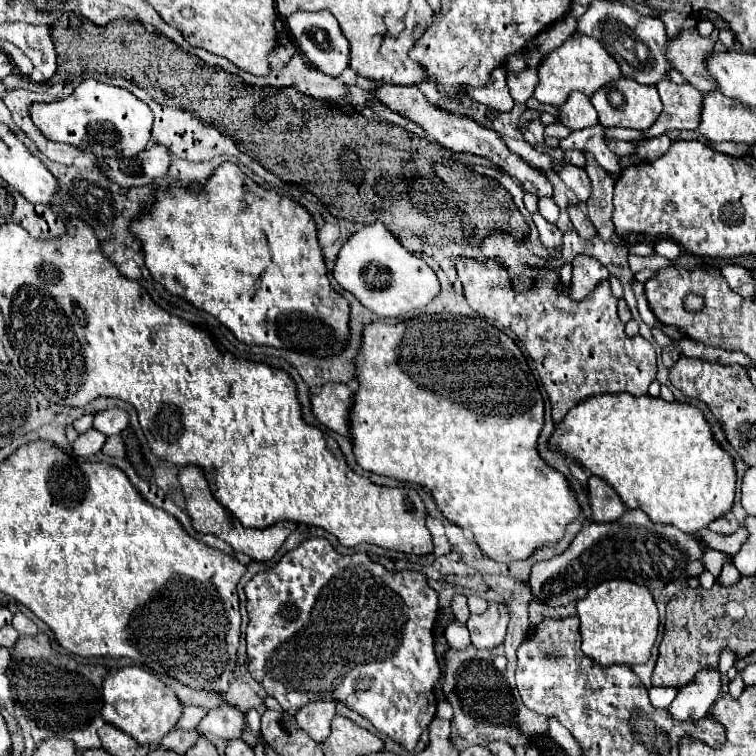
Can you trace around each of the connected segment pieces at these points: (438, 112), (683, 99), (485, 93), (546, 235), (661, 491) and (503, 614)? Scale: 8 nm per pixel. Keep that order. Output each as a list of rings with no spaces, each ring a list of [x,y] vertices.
[[[380,85],[372,91],[374,99],[378,99],[382,105],[386,105],[388,109],[392,109],[394,113],[398,113],[400,117],[420,125],[424,129],[424,133],[428,135],[428,139],[434,139],[436,143],[440,143],[442,147],[446,149],[452,149],[456,153],[470,153],[470,155],[480,155],[480,157],[486,157],[488,161],[492,161],[498,169],[502,169],[504,173],[508,173],[510,177],[514,177],[516,181],[520,181],[520,185],[538,195],[538,197],[550,197],[552,195],[552,183],[546,179],[546,175],[534,167],[530,167],[522,157],[514,155],[506,143],[502,141],[502,137],[488,129],[488,127],[482,127],[480,123],[476,123],[472,117],[466,117],[466,115],[456,115],[452,111],[444,111],[436,105],[430,105],[428,99],[424,97],[424,93],[418,89],[418,87],[396,87],[396,85]]]
[[[660,81],[656,83],[664,109],[658,121],[645,131],[645,139],[666,133],[668,129],[690,129],[698,127],[698,105],[702,105],[702,93],[692,85],[676,85]]]
[[[496,67],[486,85],[474,87],[474,89],[468,87],[466,93],[468,93],[468,97],[472,97],[496,111],[510,111],[514,107],[514,101],[506,87],[506,69],[504,67]]]
[[[538,211],[532,215],[532,219],[534,219],[534,225],[536,225],[538,233],[540,233],[540,241],[546,245],[548,251],[552,251],[552,249],[556,249],[556,247],[562,245],[562,233],[560,233],[560,229],[558,229],[556,225],[546,223],[546,221],[540,217]]]
[[[614,393],[614,395],[594,395],[594,397],[588,397],[584,399],[582,403],[578,403],[576,407],[572,407],[568,411],[568,415],[562,419],[560,425],[556,425],[552,437],[550,437],[550,449],[558,449],[570,457],[574,457],[582,467],[590,469],[590,473],[602,477],[608,485],[612,485],[616,489],[616,493],[620,495],[622,503],[628,507],[628,509],[642,509],[654,523],[666,523],[666,525],[674,525],[678,527],[680,531],[684,533],[698,533],[700,529],[706,529],[710,521],[726,515],[732,505],[734,505],[734,489],[736,489],[736,467],[734,467],[734,459],[722,449],[722,445],[714,439],[714,433],[712,433],[712,427],[710,423],[706,421],[704,413],[692,405],[692,403],[680,403],[680,401],[672,401],[672,403],[666,403],[664,399],[660,397],[650,397],[650,395],[642,395],[642,397],[636,397],[636,395],[630,395],[630,393]]]
[[[488,603],[486,613],[472,615],[468,619],[468,631],[472,645],[476,649],[494,649],[506,637],[506,627],[510,621],[510,607],[506,603]]]

